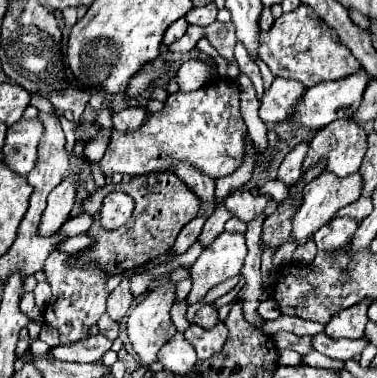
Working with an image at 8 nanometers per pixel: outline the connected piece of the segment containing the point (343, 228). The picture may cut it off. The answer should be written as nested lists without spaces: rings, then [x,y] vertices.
[[[341,217],[341,219],[329,221],[327,225],[323,225],[323,229],[319,229],[314,234],[317,249],[319,251],[333,251],[333,249],[347,247],[347,243],[351,241],[357,227],[359,227],[359,223],[351,217]]]

